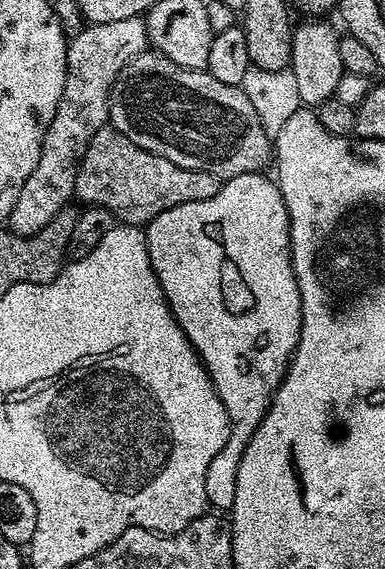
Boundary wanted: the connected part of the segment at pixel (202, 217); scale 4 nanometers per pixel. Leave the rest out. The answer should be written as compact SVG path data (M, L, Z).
M262 172L240 174L236 178L225 181L219 187L218 192L212 194L212 198L204 198L204 202L184 202L184 206L172 206L172 210L164 210L160 214L156 214L156 218L152 218L150 223L145 225L144 231L148 246L148 258L152 262L152 270L156 274L156 278L164 290L166 301L170 304L176 322L186 331L190 345L198 351L202 365L206 367L207 374L212 378L212 382L216 386L216 394L220 394L220 400L224 402L224 410L230 419L228 442L220 450L220 454L216 454L216 458L212 458L212 463L208 465L208 471L204 473L204 490L208 494L209 507L219 513L226 514L233 509L236 502L236 474L240 470L240 458L244 458L244 450L248 446L252 434L256 434L256 430L270 406L270 399L274 397L275 390L280 386L282 379L286 377L286 367L290 365L296 346L300 342L302 299L290 257L290 219L286 213L284 198L280 194L277 183L271 177L269 180L266 174Z

